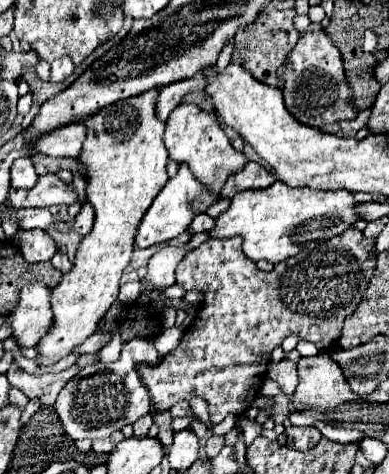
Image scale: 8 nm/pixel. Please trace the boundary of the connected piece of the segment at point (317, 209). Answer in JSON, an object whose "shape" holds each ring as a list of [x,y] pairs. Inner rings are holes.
{"shape":[[[272,183],[266,189],[248,189],[238,193],[230,207],[216,219],[216,227],[210,231],[210,237],[234,237],[240,235],[244,239],[242,251],[248,259],[260,261],[266,259],[270,263],[280,263],[290,255],[298,255],[306,243],[310,241],[328,241],[348,227],[352,227],[360,217],[356,213],[356,201],[350,191],[324,191],[324,189],[310,189],[310,187],[286,187],[286,183]]]}

